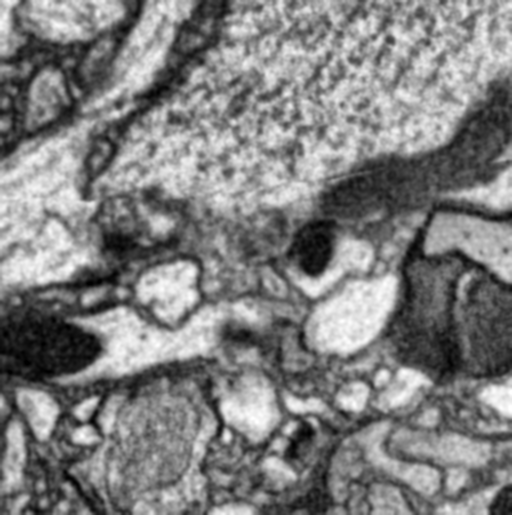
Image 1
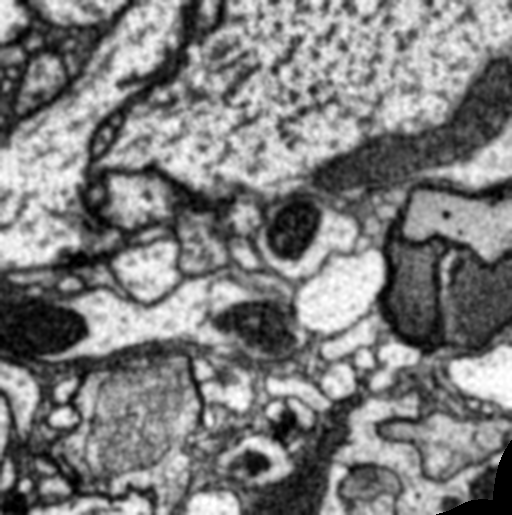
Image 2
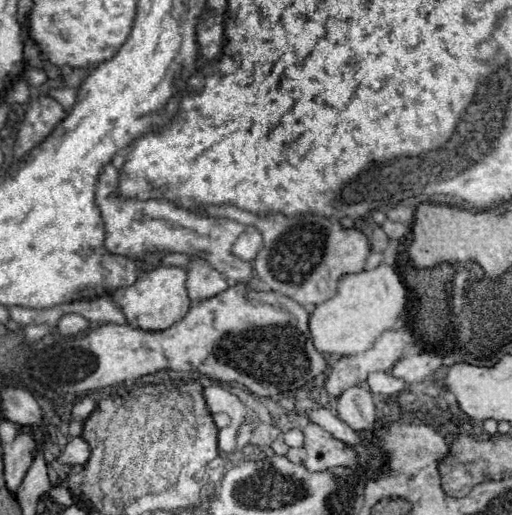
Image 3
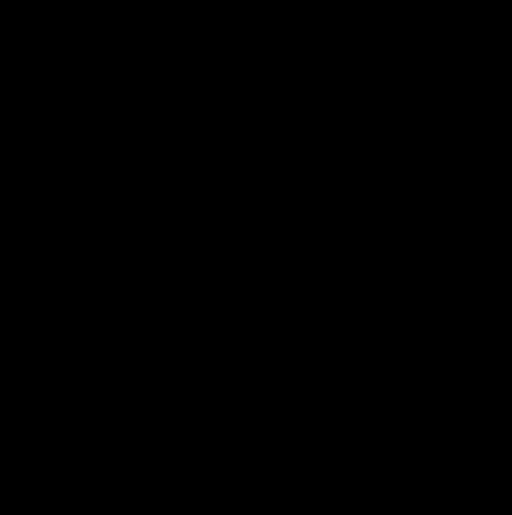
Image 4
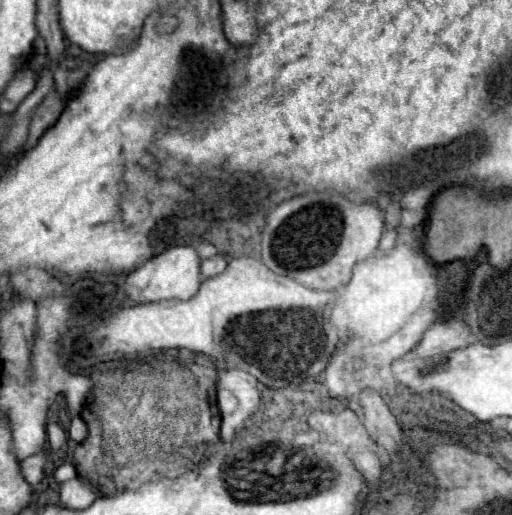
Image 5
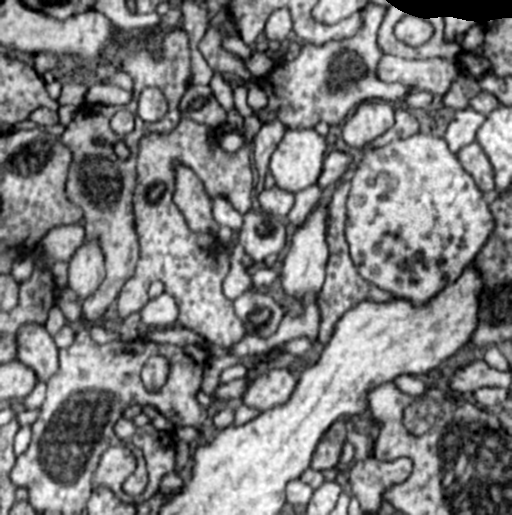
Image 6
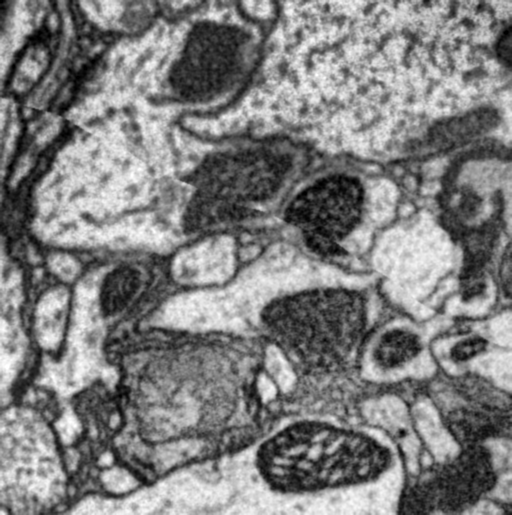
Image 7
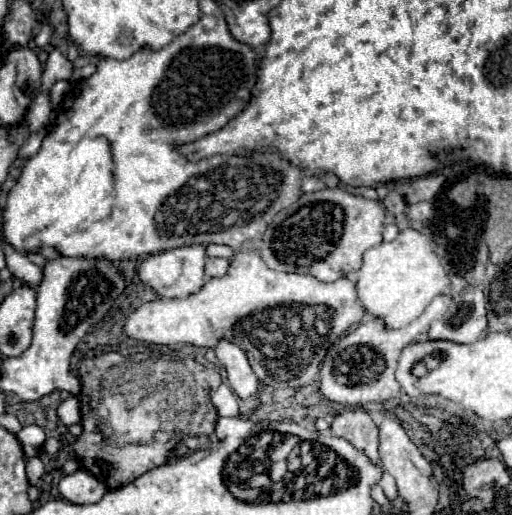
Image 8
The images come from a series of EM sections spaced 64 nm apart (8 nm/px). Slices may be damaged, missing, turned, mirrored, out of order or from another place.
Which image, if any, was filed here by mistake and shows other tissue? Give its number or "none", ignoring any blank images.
6

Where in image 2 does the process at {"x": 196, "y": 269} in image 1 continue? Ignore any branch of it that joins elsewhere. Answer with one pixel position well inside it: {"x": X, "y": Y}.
{"x": 148, "y": 271}

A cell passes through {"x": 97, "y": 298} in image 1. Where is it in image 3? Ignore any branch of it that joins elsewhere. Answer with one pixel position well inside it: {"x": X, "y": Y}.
{"x": 72, "y": 325}

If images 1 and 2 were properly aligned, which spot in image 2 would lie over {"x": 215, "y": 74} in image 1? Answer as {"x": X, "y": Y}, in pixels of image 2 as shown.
{"x": 214, "y": 54}

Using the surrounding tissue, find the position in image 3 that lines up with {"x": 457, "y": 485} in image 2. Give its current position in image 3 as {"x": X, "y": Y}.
{"x": 474, "y": 504}

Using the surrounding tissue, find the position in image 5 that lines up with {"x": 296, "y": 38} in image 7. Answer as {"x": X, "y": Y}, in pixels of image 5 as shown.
{"x": 282, "y": 63}

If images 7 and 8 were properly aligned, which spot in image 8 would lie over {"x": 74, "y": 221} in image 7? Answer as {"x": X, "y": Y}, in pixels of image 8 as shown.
{"x": 39, "y": 231}

